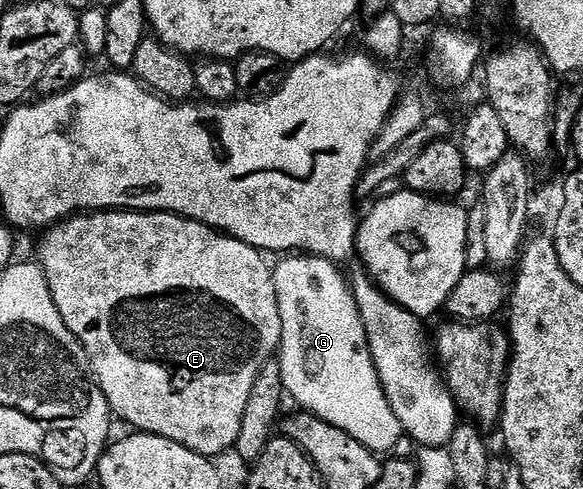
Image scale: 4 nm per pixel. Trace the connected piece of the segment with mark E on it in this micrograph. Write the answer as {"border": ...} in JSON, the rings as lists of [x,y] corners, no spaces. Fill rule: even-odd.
{"border":[[[115,208],[113,210],[104,210],[101,212],[83,212],[73,218],[66,219],[65,222],[58,223],[57,226],[49,227],[41,235],[42,243],[38,246],[38,262],[42,265],[41,277],[44,279],[46,289],[48,291],[49,301],[54,303],[57,317],[64,320],[64,324],[72,332],[72,336],[78,338],[84,351],[85,361],[90,361],[88,365],[89,373],[98,384],[98,389],[102,390],[107,398],[107,404],[115,415],[118,414],[126,422],[131,422],[135,431],[144,434],[155,434],[161,438],[172,440],[176,444],[180,444],[184,448],[188,448],[197,454],[205,454],[207,456],[215,456],[214,454],[222,454],[226,449],[233,447],[237,443],[240,436],[240,420],[244,420],[244,408],[248,404],[248,396],[252,392],[252,384],[256,384],[256,376],[260,376],[260,368],[264,368],[266,362],[271,361],[279,353],[282,345],[282,321],[280,320],[280,308],[276,300],[276,288],[274,287],[274,275],[272,266],[265,262],[263,251],[256,249],[255,246],[244,244],[240,240],[231,238],[229,234],[224,234],[205,226],[202,222],[194,222],[190,218],[181,218],[178,214],[167,214],[165,212],[143,212],[140,210],[128,210],[125,208]]]}

